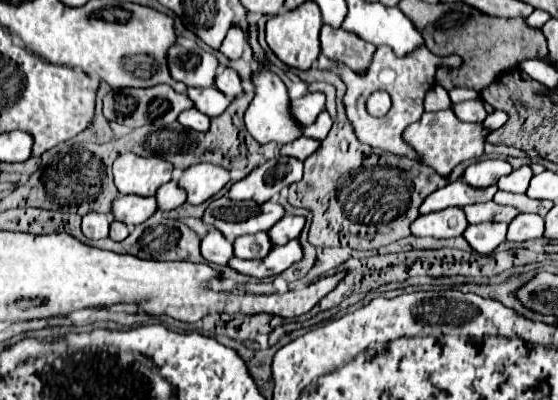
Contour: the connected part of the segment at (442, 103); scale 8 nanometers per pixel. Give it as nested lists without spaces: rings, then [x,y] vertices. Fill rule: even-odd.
[[[435,84],[435,86],[427,92],[427,96],[425,96],[425,110],[437,112],[437,110],[445,110],[445,108],[449,108],[449,106],[451,106],[449,92],[447,92],[443,86]]]

